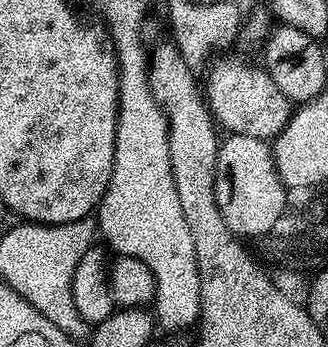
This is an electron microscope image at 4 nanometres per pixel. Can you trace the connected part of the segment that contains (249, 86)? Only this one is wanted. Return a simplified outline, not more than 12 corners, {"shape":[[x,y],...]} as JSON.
{"shape":[[213,59],[206,103],[225,133],[275,141],[292,101],[263,67]]}

